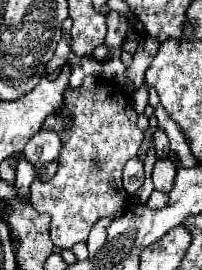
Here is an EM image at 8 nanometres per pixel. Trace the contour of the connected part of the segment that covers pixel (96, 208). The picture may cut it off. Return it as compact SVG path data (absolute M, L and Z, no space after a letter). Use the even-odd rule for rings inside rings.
M86 76L80 88L68 88L66 90L66 100L64 100L64 110L46 122L46 128L58 130L62 138L62 150L60 150L60 162L58 162L58 172L54 174L52 180L48 182L32 182L30 186L30 200L38 212L50 214L50 238L56 246L60 248L70 248L74 242L86 242L86 236L90 228L100 220L100 218L120 218L128 212L132 206L132 196L124 190L122 186L122 168L126 162L138 154L144 134L136 126L138 114L134 112L130 104L130 96L124 88L112 86L110 82L104 82L102 78L96 76ZM72 114L72 128L62 130L62 116Z

